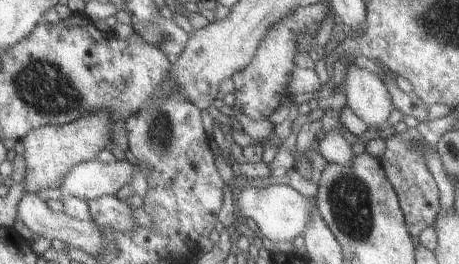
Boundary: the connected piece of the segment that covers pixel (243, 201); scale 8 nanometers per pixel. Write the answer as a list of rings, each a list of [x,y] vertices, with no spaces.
[[[268,183],[261,187],[247,185],[236,195],[239,217],[251,226],[257,235],[267,237],[273,242],[289,241],[300,236],[307,221],[318,213],[315,209],[315,198],[303,196],[288,185]]]

